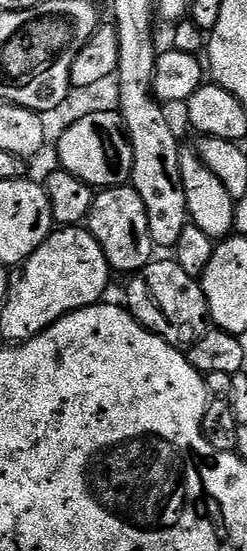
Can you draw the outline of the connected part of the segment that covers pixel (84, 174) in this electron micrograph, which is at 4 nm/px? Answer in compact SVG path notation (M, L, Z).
M117 110L115 112L92 113L73 122L64 130L57 147L57 158L61 171L88 182L95 190L121 188L131 183L133 174L133 148L130 133L125 120Z

